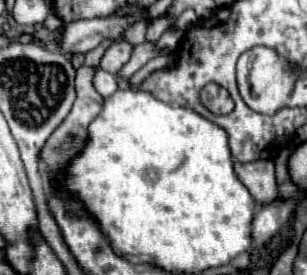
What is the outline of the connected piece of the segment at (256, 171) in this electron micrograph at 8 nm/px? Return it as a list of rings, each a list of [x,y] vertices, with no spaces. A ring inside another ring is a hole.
[[[257,160],[249,164],[233,164],[235,174],[241,184],[251,192],[255,202],[271,204],[271,200],[279,200],[279,188],[275,184],[275,164],[273,160]]]

